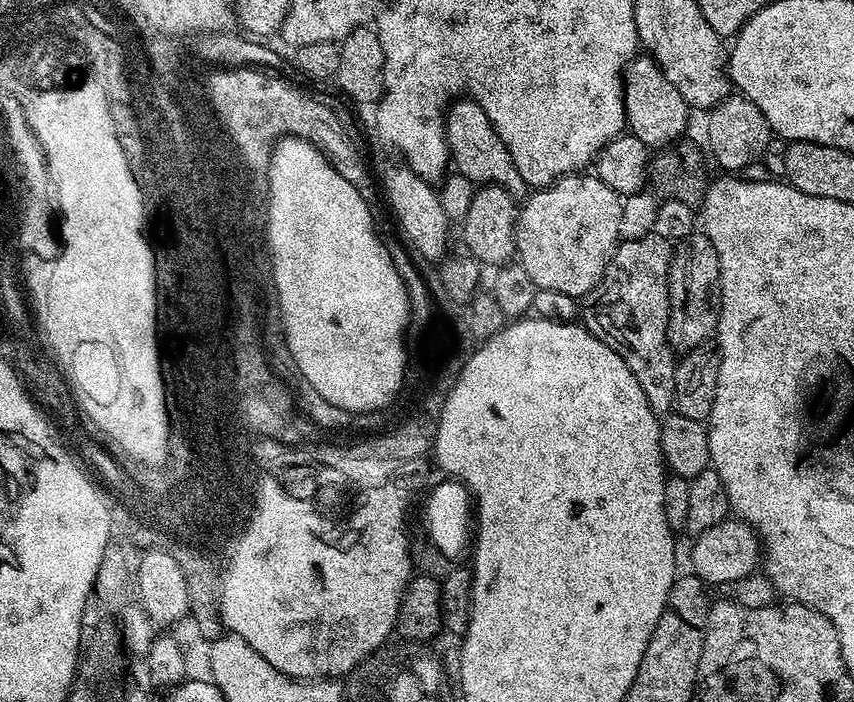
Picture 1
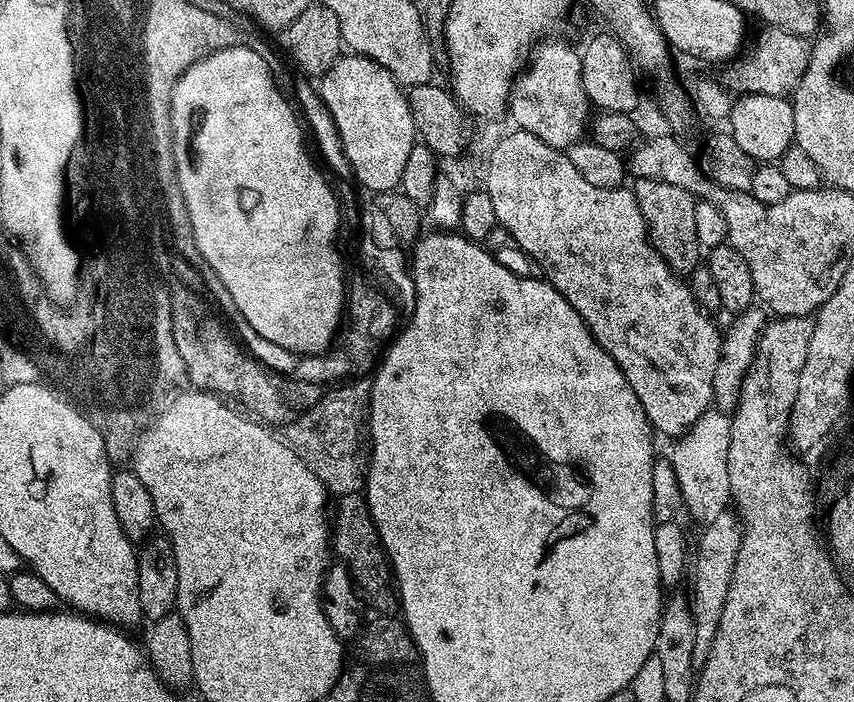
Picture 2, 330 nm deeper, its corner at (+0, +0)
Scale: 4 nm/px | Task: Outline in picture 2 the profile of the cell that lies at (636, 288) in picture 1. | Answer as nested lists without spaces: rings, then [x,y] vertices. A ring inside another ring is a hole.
[[[637,179],[631,189],[636,196],[638,210],[642,210],[642,218],[648,227],[648,240],[659,250],[660,256],[672,267],[672,271],[677,274],[691,274],[695,268],[701,267],[702,249],[698,234],[694,234],[696,197],[669,182],[654,180]]]

